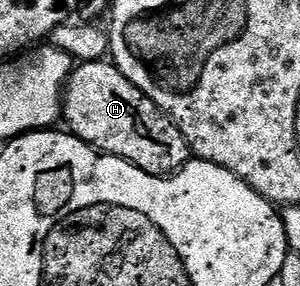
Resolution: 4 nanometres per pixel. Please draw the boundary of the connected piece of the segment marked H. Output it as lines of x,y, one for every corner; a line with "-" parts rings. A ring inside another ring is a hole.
111,60
85,61
77,64
64,86
64,100
62,102
62,117
72,136
86,142
93,149
109,156
129,161
134,167
146,171
155,177
166,177
177,173
190,160
188,141
178,131
178,127
164,114
156,104
149,99

